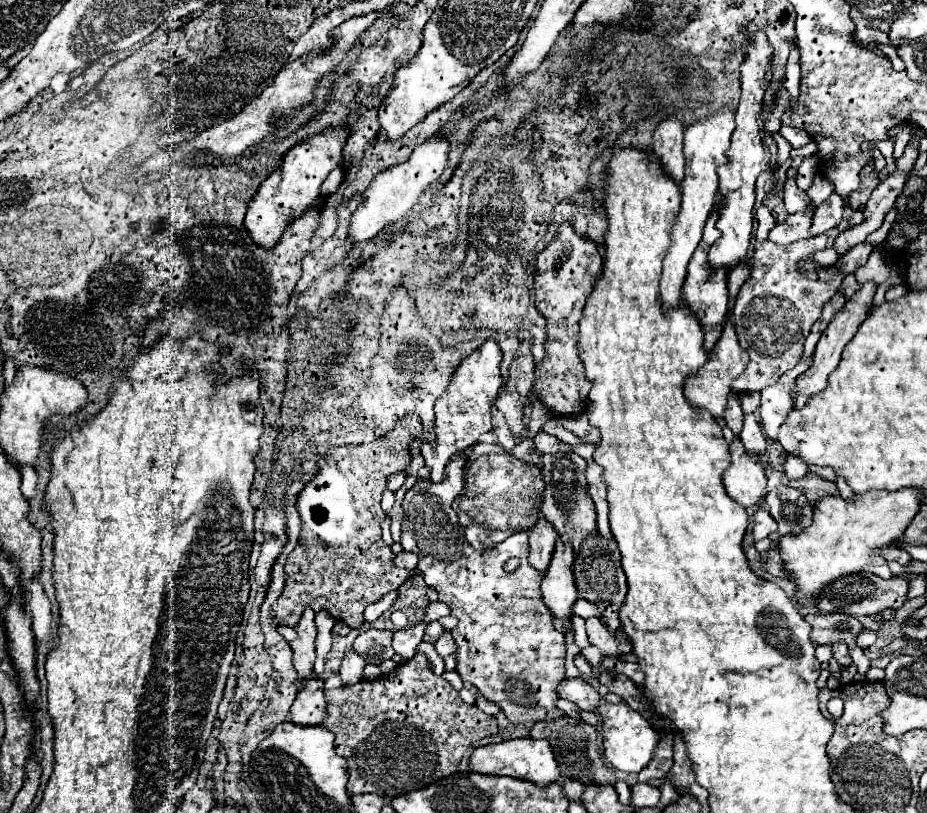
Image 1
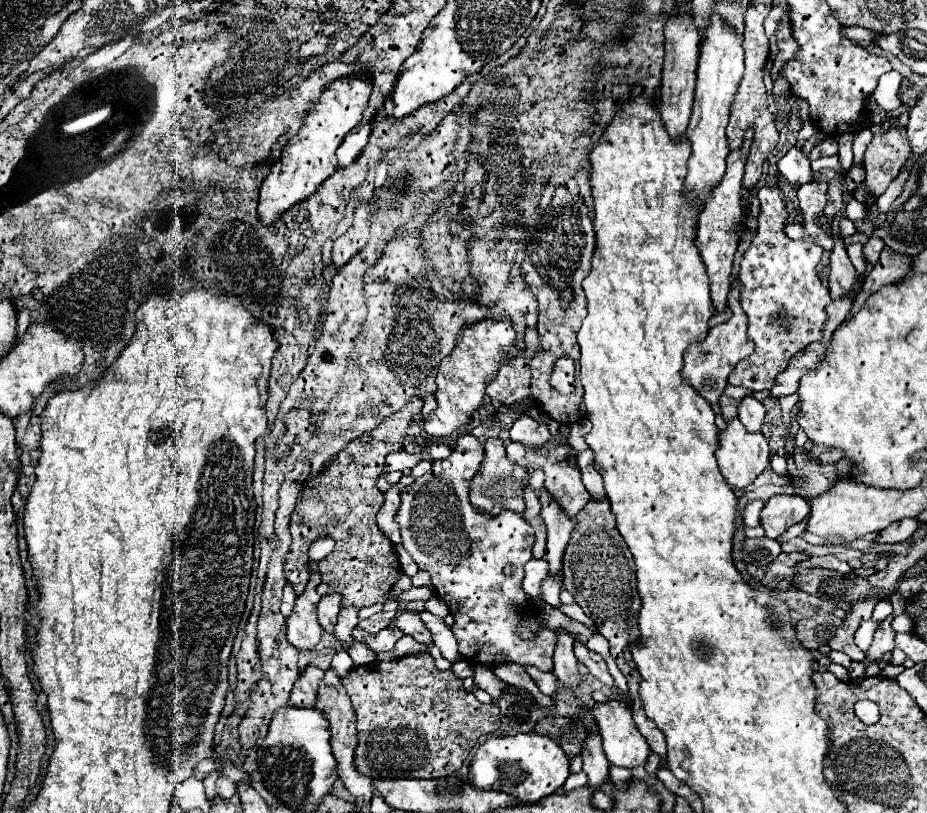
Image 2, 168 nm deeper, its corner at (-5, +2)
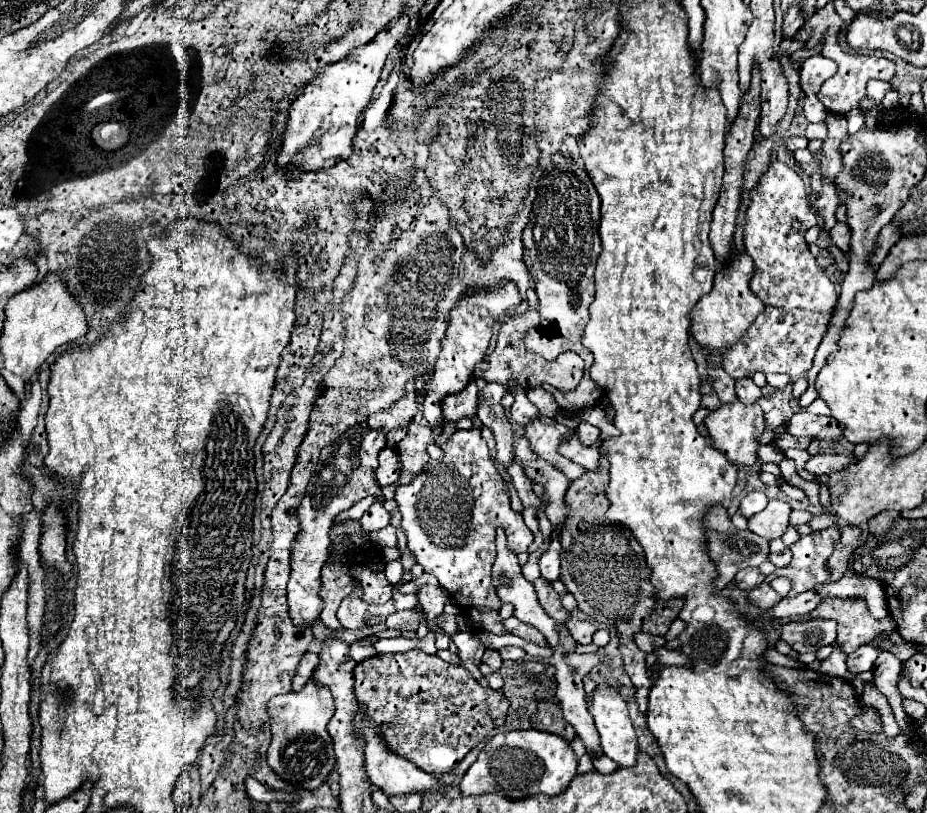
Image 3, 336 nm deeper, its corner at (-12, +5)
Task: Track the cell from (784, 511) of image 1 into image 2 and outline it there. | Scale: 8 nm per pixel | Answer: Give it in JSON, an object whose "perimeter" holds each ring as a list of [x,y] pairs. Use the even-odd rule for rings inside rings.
{"perimeter":[[[775,494],[761,510],[761,528],[767,538],[777,540],[789,526],[801,522],[811,512],[807,498],[797,494]]]}

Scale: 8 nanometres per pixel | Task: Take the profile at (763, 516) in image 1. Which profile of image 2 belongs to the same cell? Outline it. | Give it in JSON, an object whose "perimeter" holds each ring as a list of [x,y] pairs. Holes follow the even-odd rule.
{"perimeter":[[[753,500],[751,504],[747,504],[747,508],[745,508],[745,512],[743,512],[743,522],[745,522],[745,526],[749,526],[749,528],[761,526],[761,522],[759,522],[759,512],[761,512],[763,506],[765,506],[765,504],[763,504],[761,500]]]}

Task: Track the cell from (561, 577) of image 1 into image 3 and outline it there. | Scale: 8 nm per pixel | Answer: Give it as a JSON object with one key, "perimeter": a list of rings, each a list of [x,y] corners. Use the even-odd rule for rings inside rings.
{"perimeter":[[[520,437],[516,441],[514,457],[518,457],[518,461],[522,461],[524,473],[532,479],[532,483],[540,483],[546,489],[546,497],[548,497],[546,515],[552,521],[554,531],[560,531],[564,515],[568,513],[568,507],[564,505],[564,495],[566,495],[570,481],[564,477],[564,473],[560,469],[554,469],[548,461],[538,457],[530,449],[526,437]]]}

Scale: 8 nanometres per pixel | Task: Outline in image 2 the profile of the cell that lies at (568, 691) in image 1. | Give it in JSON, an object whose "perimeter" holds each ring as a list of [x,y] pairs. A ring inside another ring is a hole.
{"perimeter":[[[557,630],[559,640],[557,640],[557,648],[555,648],[555,676],[559,678],[559,682],[569,688],[571,692],[577,692],[581,686],[581,676],[577,670],[577,658],[573,654],[573,644],[575,640],[569,634],[563,634],[563,630]]]}

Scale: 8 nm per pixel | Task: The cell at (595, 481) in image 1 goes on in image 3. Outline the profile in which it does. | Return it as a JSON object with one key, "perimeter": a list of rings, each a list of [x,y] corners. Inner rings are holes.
{"perimeter":[[[574,433],[566,443],[562,443],[562,445],[558,447],[558,453],[560,453],[562,457],[568,457],[570,461],[582,465],[584,469],[592,469],[592,471],[594,471],[594,469],[598,467],[598,457],[600,457],[598,447],[596,447],[596,445],[592,445],[592,447],[582,445],[576,433]]]}

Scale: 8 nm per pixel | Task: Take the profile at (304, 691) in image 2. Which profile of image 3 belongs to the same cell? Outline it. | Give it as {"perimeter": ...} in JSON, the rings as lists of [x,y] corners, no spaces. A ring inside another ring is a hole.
{"perimeter":[[[310,651],[304,653],[304,657],[300,659],[300,665],[296,669],[296,677],[292,679],[292,689],[294,691],[298,691],[298,689],[302,689],[306,685],[306,681],[312,677],[316,665],[318,665],[318,655],[310,653]]]}

